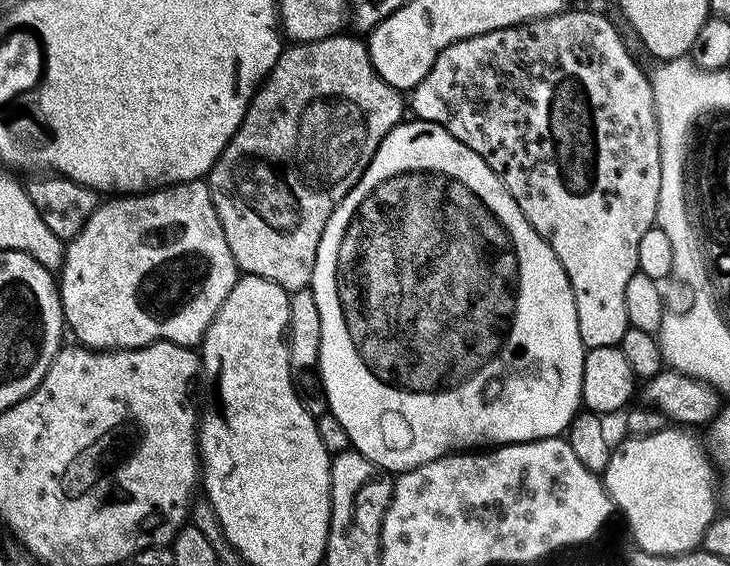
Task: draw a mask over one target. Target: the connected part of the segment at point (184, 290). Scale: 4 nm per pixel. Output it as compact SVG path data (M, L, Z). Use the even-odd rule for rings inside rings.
M203 179L188 180L184 184L173 184L139 194L120 194L97 203L94 214L82 226L82 230L72 240L67 241L64 249L64 263L58 269L58 285L61 298L61 309L64 311L64 323L67 331L77 336L83 347L93 350L119 350L122 348L141 348L155 340L165 340L175 344L196 346L203 341L208 327L214 322L222 302L226 302L226 294L236 285L238 269L230 254L230 246L226 246L226 234L222 234L222 226L218 222L218 214L214 210L214 202L210 198L210 190Z

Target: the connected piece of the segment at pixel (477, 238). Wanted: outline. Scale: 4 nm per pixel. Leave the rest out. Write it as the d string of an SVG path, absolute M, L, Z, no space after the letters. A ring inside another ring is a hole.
M412 118L397 124L382 138L362 178L336 203L326 230L322 230L310 287L322 318L318 375L328 400L328 412L346 430L351 447L379 468L387 468L389 473L407 472L440 456L465 450L560 436L567 433L576 413L581 411L586 349L578 334L578 310L562 262L558 262L554 250L530 226L522 210L518 210L518 202L510 198L498 174L474 150L434 122Z

